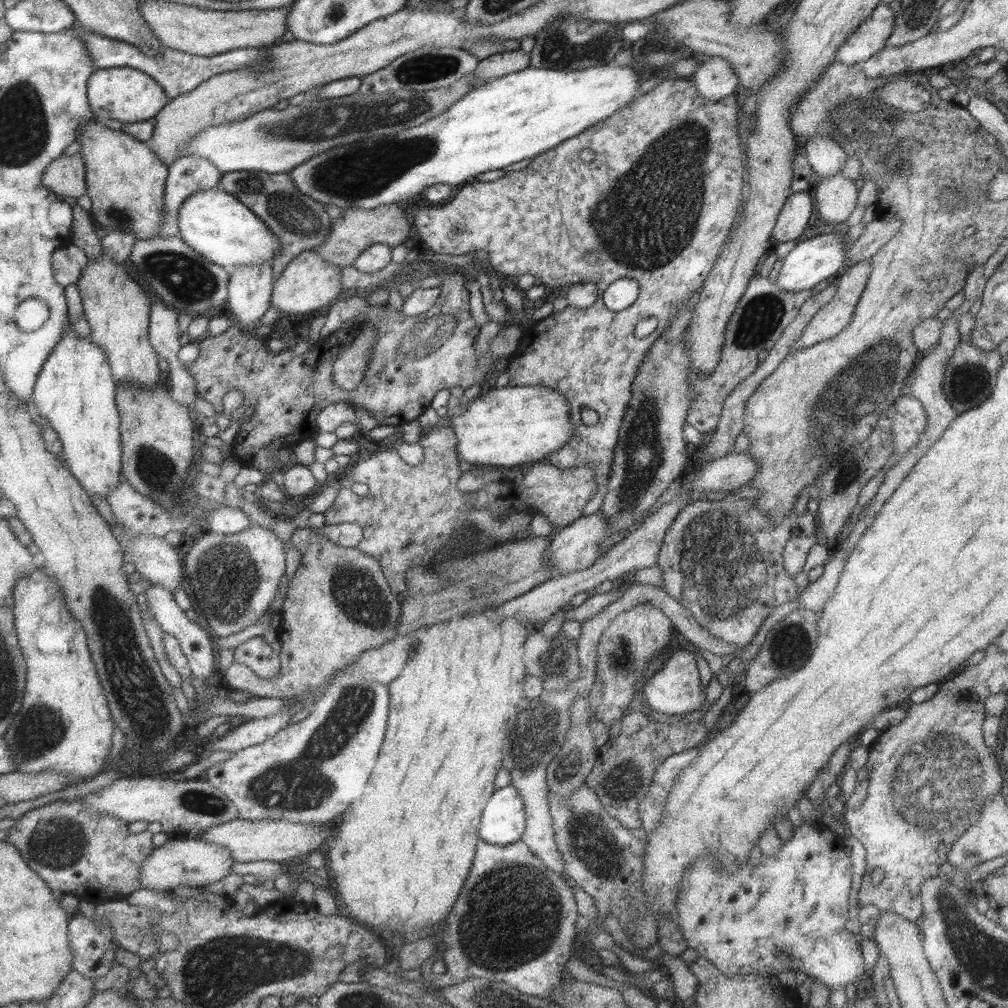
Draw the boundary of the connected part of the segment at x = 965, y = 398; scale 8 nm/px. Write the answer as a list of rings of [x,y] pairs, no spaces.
[[[969,341],[957,342],[943,367],[941,390],[949,406],[958,413],[962,413],[981,404],[987,396],[990,396],[994,388],[1001,363],[1002,358],[997,349],[981,350]]]

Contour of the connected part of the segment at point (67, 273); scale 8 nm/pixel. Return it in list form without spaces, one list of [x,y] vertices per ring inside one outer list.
[[[69,244],[54,249],[51,260],[54,279],[65,287],[79,278],[88,258],[82,248]]]

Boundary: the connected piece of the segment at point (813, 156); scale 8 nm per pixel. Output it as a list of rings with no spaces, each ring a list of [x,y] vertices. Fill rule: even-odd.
[[[823,135],[808,136],[801,141],[805,159],[817,179],[831,176],[844,168],[847,156],[842,146]]]

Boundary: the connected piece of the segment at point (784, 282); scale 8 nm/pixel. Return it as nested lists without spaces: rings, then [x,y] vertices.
[[[833,232],[803,240],[787,253],[774,283],[783,290],[799,292],[813,288],[815,284],[825,279],[833,281],[836,275],[846,267],[844,260],[846,260],[845,250],[847,247],[849,245],[845,244],[845,238],[839,234],[833,234]]]

